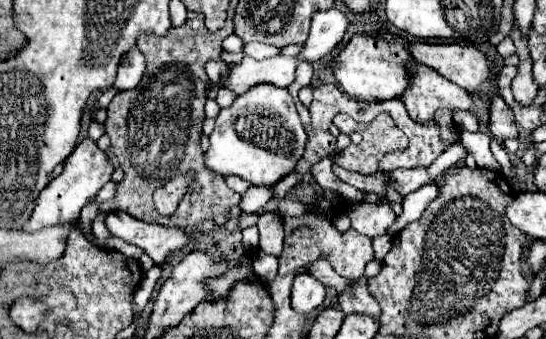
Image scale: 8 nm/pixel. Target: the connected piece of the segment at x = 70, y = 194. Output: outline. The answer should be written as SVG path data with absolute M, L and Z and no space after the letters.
M84 139L68 155L64 171L56 179L52 179L48 183L48 187L40 193L40 197L36 199L36 207L34 207L30 219L26 221L26 225L22 227L22 231L34 233L34 231L40 231L44 227L72 223L74 219L80 217L82 207L88 205L96 197L96 193L112 179L112 173L114 173L114 167L110 165L110 161L104 155L104 151L100 151L94 141Z

